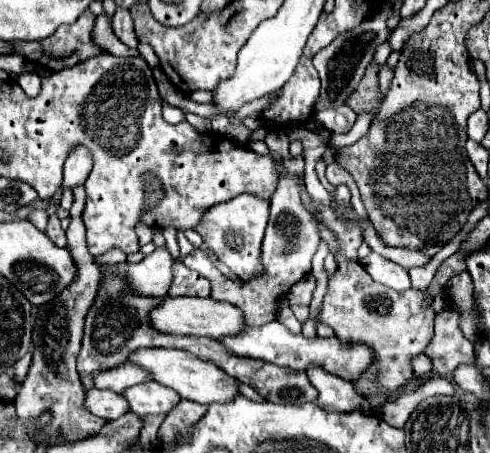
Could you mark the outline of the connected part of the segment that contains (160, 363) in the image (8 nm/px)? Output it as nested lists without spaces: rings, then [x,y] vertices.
[[[139,348],[129,354],[129,362],[143,368],[155,382],[165,384],[173,388],[181,398],[199,402],[199,404],[211,404],[211,402],[227,402],[231,396],[239,394],[237,380],[229,374],[225,374],[221,368],[217,368],[213,362],[201,360],[189,352],[183,350],[171,350],[171,348]]]

